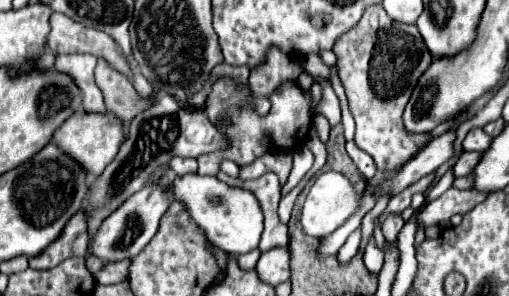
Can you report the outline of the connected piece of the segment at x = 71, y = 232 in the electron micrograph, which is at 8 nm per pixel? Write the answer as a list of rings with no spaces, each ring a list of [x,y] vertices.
[[[78,212],[60,234],[60,240],[48,246],[42,256],[30,258],[30,268],[50,270],[62,260],[74,258],[74,256],[86,256],[86,252],[88,252],[88,232],[84,224],[84,214]]]

